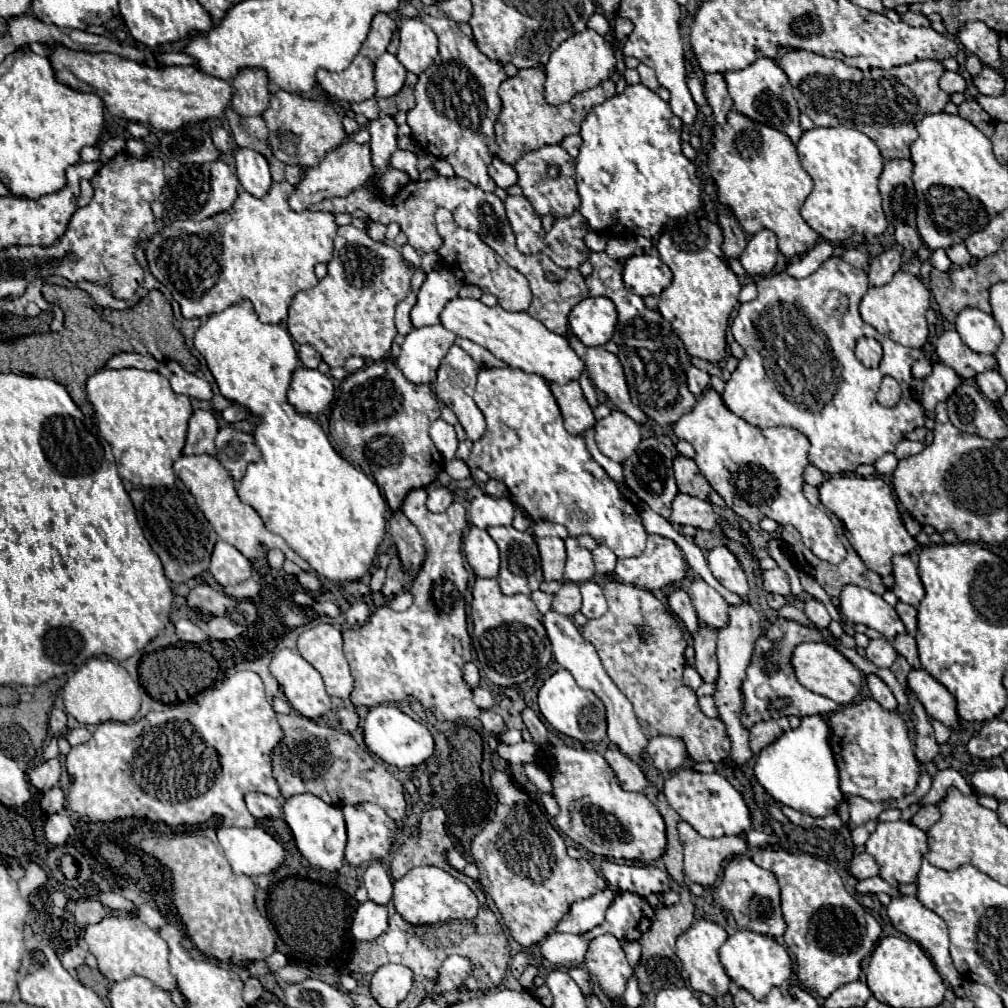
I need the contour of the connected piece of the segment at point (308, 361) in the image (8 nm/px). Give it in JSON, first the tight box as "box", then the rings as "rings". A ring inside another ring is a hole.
{"box":[298,345,322,369],"rings":[[[302,345],[300,351],[298,351],[298,357],[304,363],[304,367],[308,367],[308,369],[318,369],[318,363],[322,361],[320,353],[310,345]]]}

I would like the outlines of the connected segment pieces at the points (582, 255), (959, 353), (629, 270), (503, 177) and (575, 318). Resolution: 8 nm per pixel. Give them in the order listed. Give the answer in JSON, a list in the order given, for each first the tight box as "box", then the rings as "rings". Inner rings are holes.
[{"box":[544,211,588,267],"rings":[[[578,211],[570,217],[556,219],[544,237],[544,255],[548,255],[558,267],[578,267],[580,263],[588,261],[588,247],[584,245],[586,233],[586,219]]]},{"box":[936,329,996,379],"rings":[[[954,329],[944,331],[938,337],[936,355],[938,355],[938,361],[952,367],[962,379],[972,379],[974,375],[986,369],[996,369],[996,359],[992,355],[974,353],[970,347],[962,343],[960,335]]]},{"box":[622,255,672,297],"rings":[[[632,255],[624,261],[622,269],[622,281],[628,291],[646,297],[654,295],[658,297],[670,283],[672,273],[666,263],[662,263],[654,255]]]},{"box":[488,157,518,189],"rings":[[[498,157],[492,159],[492,163],[490,163],[490,167],[488,167],[488,175],[490,175],[490,177],[494,179],[494,183],[496,183],[498,187],[502,187],[502,189],[508,189],[508,187],[512,187],[512,185],[518,181],[518,175],[516,175],[514,167],[502,163]]]},{"box":[568,297,616,345],"rings":[[[586,297],[570,311],[568,323],[584,345],[606,345],[616,329],[616,307],[608,297]]]}]

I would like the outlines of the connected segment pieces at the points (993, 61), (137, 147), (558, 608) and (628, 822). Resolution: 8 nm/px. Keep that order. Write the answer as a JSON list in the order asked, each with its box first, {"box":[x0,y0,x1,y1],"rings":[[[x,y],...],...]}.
[{"box":[958,23,1002,69],"rings":[[[968,23],[964,29],[958,33],[960,43],[970,51],[980,57],[980,61],[992,69],[1002,69],[1002,57],[998,51],[998,33],[992,31],[990,27]]]},{"box":[126,137,146,159],"rings":[[[134,137],[126,139],[126,151],[128,151],[132,157],[138,157],[138,159],[146,157],[146,147],[144,147],[144,143],[142,143],[140,139],[134,139]]]},{"box":[552,581,582,617],"rings":[[[564,581],[562,583],[562,589],[554,595],[552,609],[556,613],[560,613],[560,615],[572,617],[580,609],[580,603],[582,603],[582,595],[580,595],[578,585],[576,583],[570,583],[570,581]]]},{"box":[540,743,666,863],"rings":[[[550,743],[546,751],[540,751],[540,763],[550,771],[552,797],[560,809],[556,823],[572,841],[580,843],[590,853],[608,859],[654,863],[662,857],[666,847],[662,815],[644,793],[624,791],[598,751]]]}]

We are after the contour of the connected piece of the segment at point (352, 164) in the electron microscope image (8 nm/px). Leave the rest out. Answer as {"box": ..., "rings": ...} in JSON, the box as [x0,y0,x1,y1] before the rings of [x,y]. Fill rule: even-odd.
{"box":[288,139,374,213],"rings":[[[348,139],[336,151],[328,153],[316,169],[314,167],[304,169],[300,183],[296,185],[296,189],[288,197],[288,205],[292,207],[292,211],[300,213],[300,211],[308,209],[310,205],[316,205],[324,199],[346,197],[352,191],[356,191],[364,181],[368,181],[372,177],[372,173],[374,173],[374,169],[372,169],[372,163],[370,163],[370,145],[358,145],[352,139]]]}

